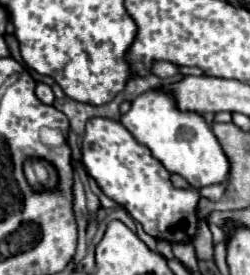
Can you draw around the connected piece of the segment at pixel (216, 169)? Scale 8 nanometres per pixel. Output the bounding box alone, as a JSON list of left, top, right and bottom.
[119,90,229,188]

